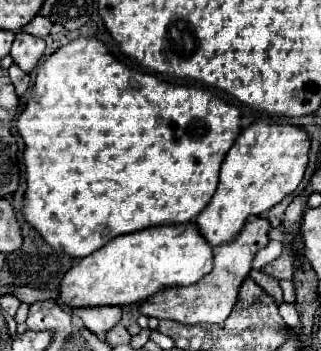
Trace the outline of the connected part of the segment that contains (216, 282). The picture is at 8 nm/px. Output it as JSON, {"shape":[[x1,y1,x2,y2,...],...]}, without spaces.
{"shape":[[261,216,249,218,245,228,241,230,241,234,237,236,237,240,213,248,215,258,213,258,213,270,209,274,205,274,193,286,177,286,177,288,157,292,157,296,151,296,149,300,145,300,141,304,141,312,147,316,157,316,159,320,161,318,177,320,181,324,219,324,219,322,223,322,235,306,237,292,239,292,243,280,247,278,247,274,251,272,251,262,253,262,257,250,267,246,269,230,271,230,271,222,267,218,261,218]]}

